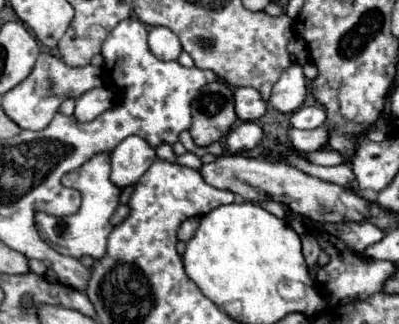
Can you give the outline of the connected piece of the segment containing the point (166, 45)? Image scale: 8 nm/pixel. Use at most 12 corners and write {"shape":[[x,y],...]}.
{"shape":[[151,27],[151,53],[175,61],[183,51],[167,27]]}

